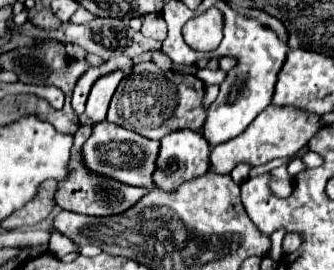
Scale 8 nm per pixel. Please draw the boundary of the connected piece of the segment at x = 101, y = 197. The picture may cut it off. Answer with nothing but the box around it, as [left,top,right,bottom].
[55,124,148,216]

